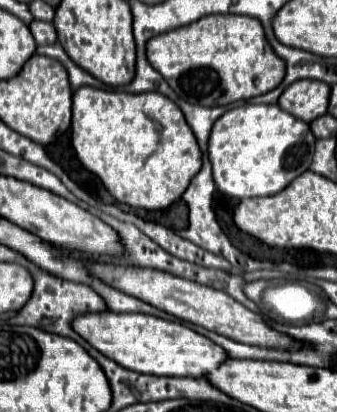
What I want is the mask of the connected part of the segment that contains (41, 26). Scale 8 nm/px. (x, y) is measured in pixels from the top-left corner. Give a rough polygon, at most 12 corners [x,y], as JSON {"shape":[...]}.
{"shape":[[33,20],[37,44],[55,44],[57,30],[51,22]]}

